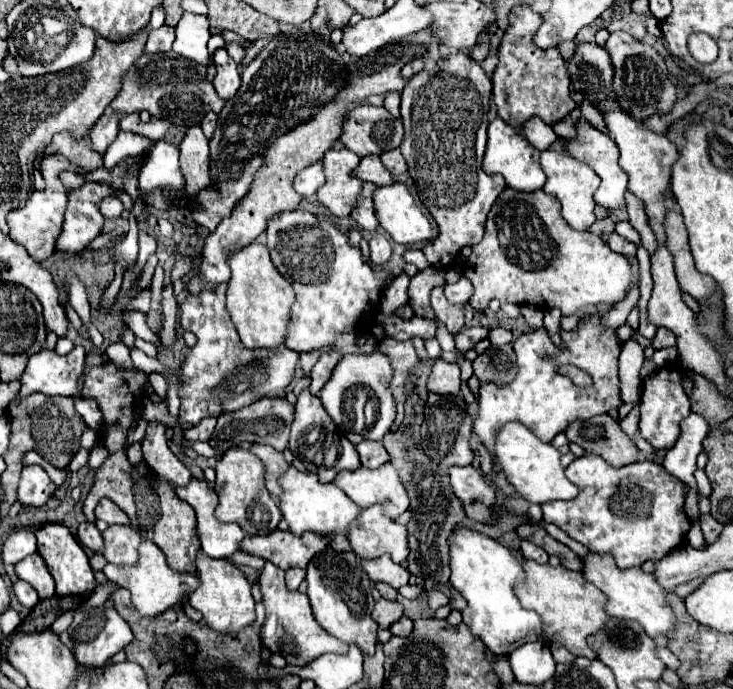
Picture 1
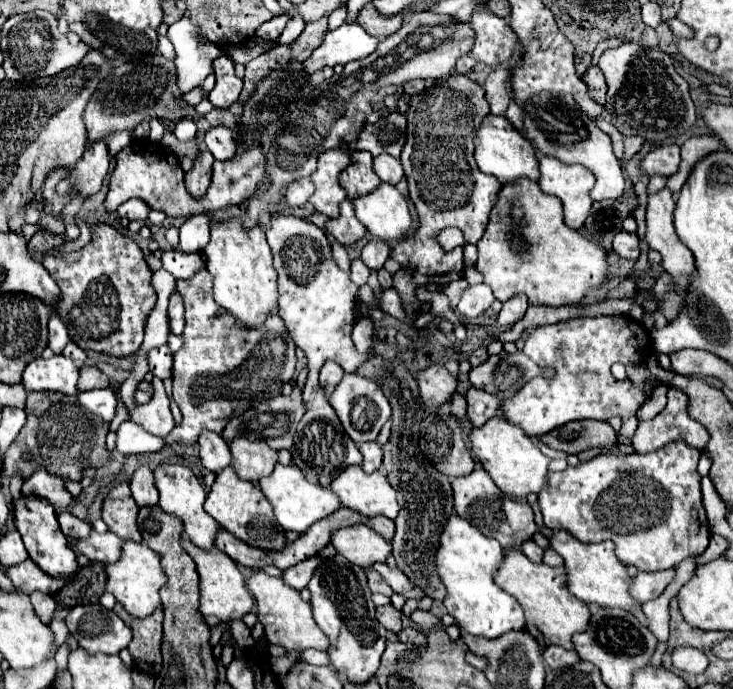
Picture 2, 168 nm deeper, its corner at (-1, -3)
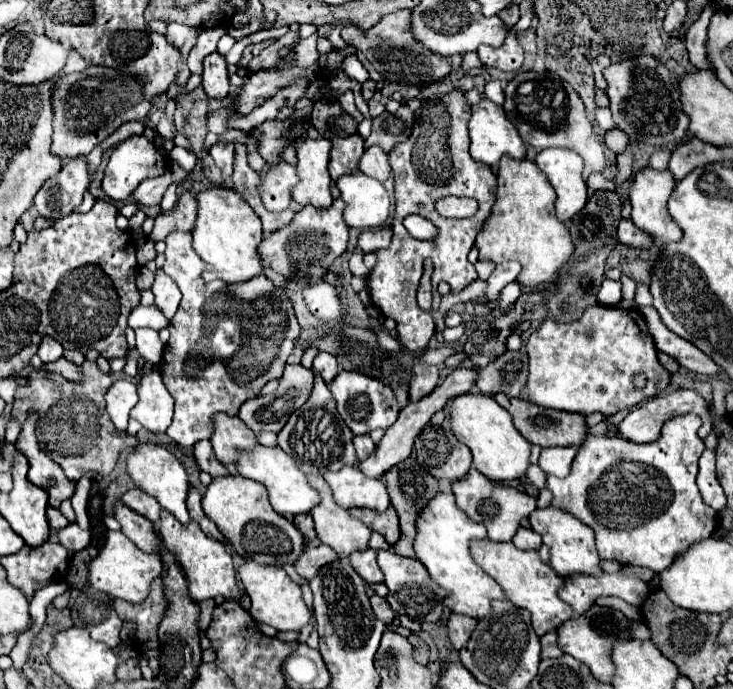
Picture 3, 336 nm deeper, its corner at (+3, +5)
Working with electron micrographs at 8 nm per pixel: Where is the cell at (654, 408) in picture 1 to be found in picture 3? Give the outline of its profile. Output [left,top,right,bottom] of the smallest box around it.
[618,389,712,443]

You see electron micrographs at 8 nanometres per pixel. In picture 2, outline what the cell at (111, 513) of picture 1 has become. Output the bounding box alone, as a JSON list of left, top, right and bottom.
[102,481,142,541]

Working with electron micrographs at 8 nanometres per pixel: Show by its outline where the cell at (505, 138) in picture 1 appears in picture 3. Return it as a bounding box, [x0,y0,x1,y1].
[468,99,526,167]

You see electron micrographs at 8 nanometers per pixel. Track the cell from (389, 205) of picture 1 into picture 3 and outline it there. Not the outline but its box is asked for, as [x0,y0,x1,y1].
[336,173,390,229]

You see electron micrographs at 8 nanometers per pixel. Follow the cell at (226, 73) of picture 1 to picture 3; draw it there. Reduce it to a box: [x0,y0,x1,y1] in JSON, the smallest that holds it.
[202,53,228,99]

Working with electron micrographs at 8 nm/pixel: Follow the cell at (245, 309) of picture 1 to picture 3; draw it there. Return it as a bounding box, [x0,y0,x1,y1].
[192,187,264,283]

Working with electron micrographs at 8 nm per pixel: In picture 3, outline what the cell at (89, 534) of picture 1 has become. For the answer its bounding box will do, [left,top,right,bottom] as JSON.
[46,507,68,529]

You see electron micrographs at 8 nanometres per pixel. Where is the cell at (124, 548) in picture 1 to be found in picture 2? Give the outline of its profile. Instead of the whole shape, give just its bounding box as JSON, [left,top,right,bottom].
[76,529,122,563]

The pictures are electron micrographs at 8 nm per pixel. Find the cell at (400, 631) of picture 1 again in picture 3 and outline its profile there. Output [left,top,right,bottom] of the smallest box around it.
[408,633,428,665]

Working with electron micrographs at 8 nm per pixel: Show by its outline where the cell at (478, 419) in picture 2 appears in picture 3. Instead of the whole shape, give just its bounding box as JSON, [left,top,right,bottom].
[494,393,586,447]

